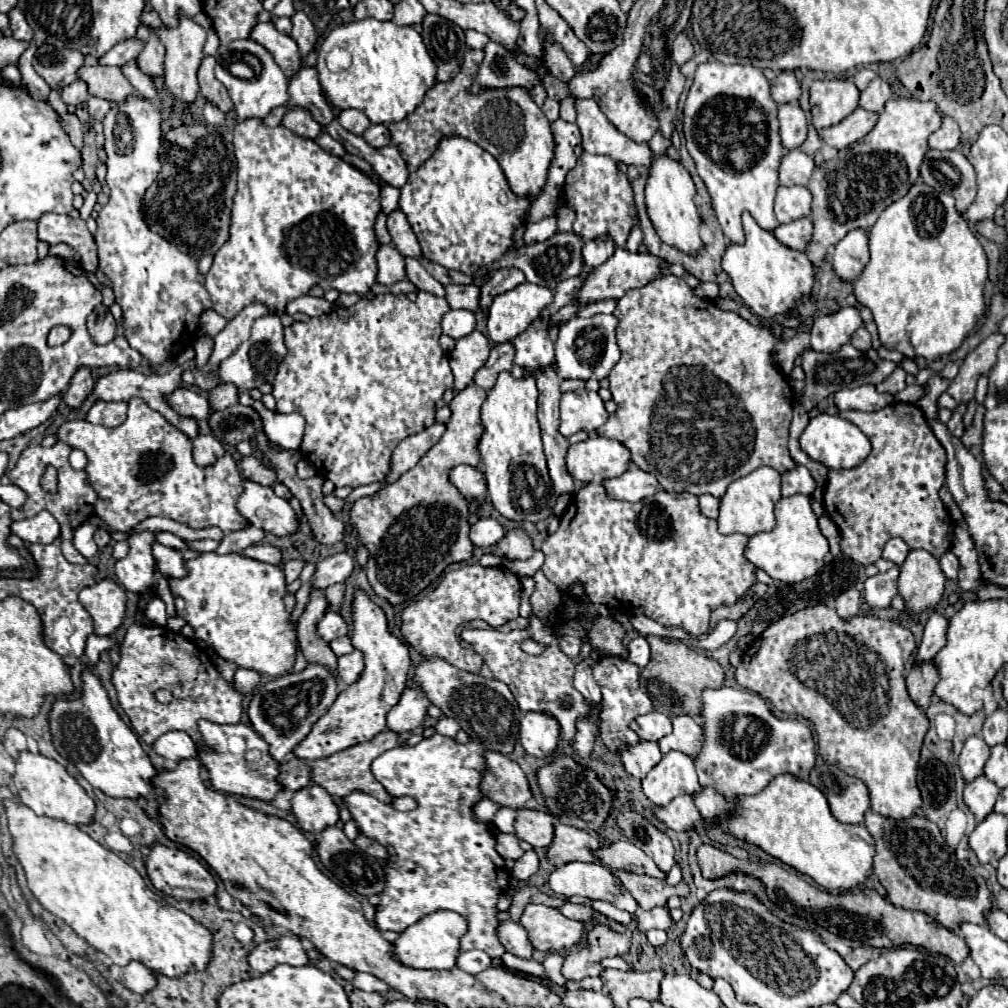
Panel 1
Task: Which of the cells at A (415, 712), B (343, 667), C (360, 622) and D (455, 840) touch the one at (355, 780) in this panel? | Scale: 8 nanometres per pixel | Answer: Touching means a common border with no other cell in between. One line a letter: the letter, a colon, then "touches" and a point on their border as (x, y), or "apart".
A: touches (395, 731)
B: apart
C: touches (349, 747)
D: touches (373, 773)

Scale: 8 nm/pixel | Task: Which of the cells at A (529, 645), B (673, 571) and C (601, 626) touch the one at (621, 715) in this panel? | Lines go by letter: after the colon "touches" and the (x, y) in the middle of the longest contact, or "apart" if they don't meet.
A: apart
B: apart
C: touches (613, 655)

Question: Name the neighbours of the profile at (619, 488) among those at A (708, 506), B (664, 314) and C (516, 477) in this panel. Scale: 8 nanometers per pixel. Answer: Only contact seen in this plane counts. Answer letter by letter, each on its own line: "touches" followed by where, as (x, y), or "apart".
A: apart
B: touches (648, 473)
C: apart

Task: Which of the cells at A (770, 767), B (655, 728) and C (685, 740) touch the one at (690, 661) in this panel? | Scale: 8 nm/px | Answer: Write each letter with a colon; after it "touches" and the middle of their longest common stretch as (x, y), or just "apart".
A: touches (701, 698)
B: touches (663, 713)
C: touches (685, 714)

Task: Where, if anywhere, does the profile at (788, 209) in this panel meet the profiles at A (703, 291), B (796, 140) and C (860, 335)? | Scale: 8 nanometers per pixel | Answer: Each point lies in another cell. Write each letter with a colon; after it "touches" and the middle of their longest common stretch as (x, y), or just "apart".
A: apart
B: apart
C: apart

